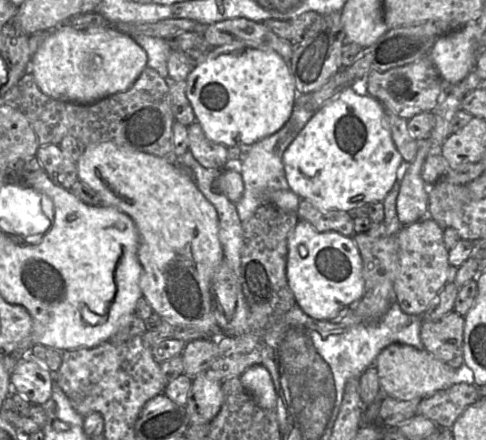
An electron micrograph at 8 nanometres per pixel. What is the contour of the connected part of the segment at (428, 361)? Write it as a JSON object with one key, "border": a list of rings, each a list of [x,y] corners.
{"border":[[[394,343],[377,356],[374,366],[378,372],[380,387],[385,396],[398,400],[428,398],[438,391],[458,383],[457,370],[438,360],[425,350]]]}

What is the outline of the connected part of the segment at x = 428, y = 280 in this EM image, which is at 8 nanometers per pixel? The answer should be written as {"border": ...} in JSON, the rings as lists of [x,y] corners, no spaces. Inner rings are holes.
{"border":[[[429,217],[402,226],[397,232],[399,269],[394,280],[396,302],[401,310],[410,315],[423,316],[447,284],[447,272],[450,267],[448,251],[443,240],[442,229]]]}

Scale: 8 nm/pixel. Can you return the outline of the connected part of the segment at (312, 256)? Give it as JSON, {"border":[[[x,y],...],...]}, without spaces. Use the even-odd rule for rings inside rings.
{"border":[[[303,219],[288,242],[286,274],[296,304],[316,320],[331,321],[345,307],[354,310],[364,293],[362,258],[353,238],[336,231],[318,232]],[[300,245],[307,247],[306,257],[301,257]]]}

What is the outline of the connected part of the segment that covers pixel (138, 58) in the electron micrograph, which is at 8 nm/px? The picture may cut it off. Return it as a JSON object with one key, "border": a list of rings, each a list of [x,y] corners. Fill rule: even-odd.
{"border":[[[63,24],[53,29],[32,55],[29,71],[40,90],[64,102],[92,104],[130,88],[147,67],[147,53],[116,27],[78,30]]]}

